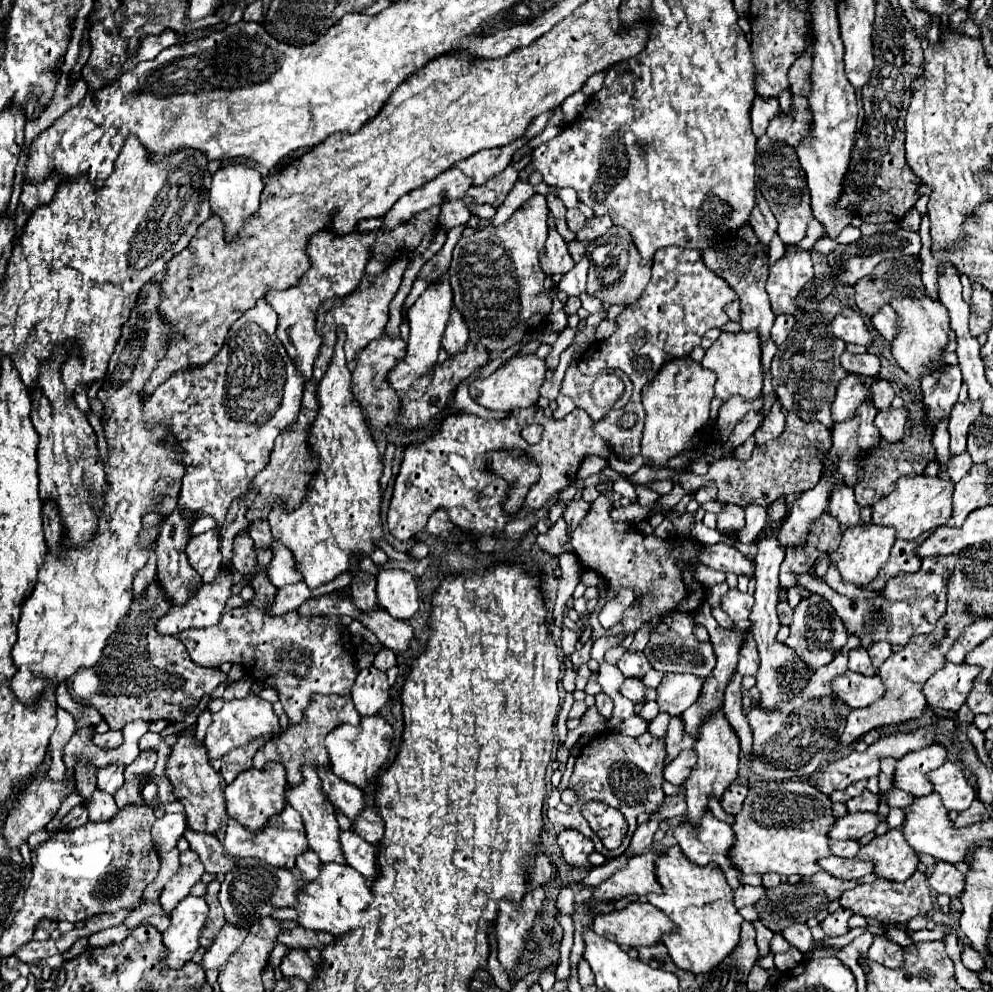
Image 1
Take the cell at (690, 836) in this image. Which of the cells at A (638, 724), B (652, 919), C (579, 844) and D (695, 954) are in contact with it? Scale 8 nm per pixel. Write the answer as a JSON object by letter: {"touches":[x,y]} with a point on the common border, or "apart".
{"A":"apart","B":"apart","C":"apart","D":{"touches":[706,864]}}

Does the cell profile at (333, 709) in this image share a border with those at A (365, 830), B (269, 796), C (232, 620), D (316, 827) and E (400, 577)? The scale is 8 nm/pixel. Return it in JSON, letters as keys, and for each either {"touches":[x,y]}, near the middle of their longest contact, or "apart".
{"A":"apart","B":{"touches":[284,771]},"C":{"touches":[310,702]},"D":{"touches":[302,774]},"E":"apart"}

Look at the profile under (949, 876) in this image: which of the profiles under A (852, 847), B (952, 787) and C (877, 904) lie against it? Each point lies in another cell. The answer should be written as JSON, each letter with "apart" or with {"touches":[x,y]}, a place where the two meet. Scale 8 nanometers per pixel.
{"A":"apart","B":"apart","C":{"touches":[929,884]}}

